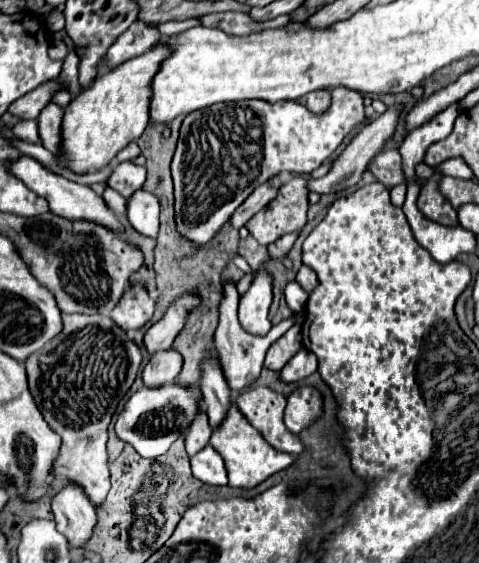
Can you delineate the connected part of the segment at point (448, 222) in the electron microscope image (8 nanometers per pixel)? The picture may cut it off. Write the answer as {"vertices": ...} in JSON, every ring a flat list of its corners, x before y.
{"vertices":[[435,172,433,178,429,178,421,186,421,194,419,194,417,204,427,214,427,218,431,218,433,222,439,222,443,226,455,226,459,222,457,222,452,205,438,189,439,178,439,172]]}

